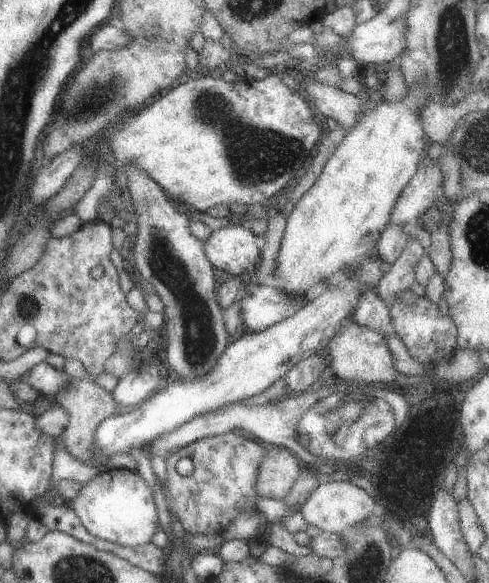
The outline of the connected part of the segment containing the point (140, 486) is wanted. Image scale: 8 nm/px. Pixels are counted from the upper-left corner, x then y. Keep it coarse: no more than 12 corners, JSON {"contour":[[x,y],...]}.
{"contour":[[104,468],[70,508],[92,536],[149,543],[152,491],[136,471]]}

